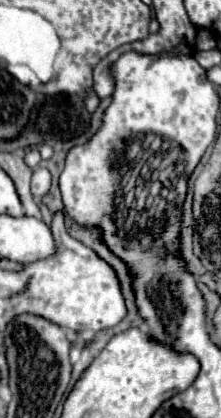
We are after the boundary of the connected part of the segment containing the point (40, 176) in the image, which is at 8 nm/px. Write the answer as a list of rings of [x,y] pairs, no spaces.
[[[36,167],[34,169],[34,177],[32,177],[32,195],[34,197],[44,197],[50,189],[50,173],[48,169]]]

